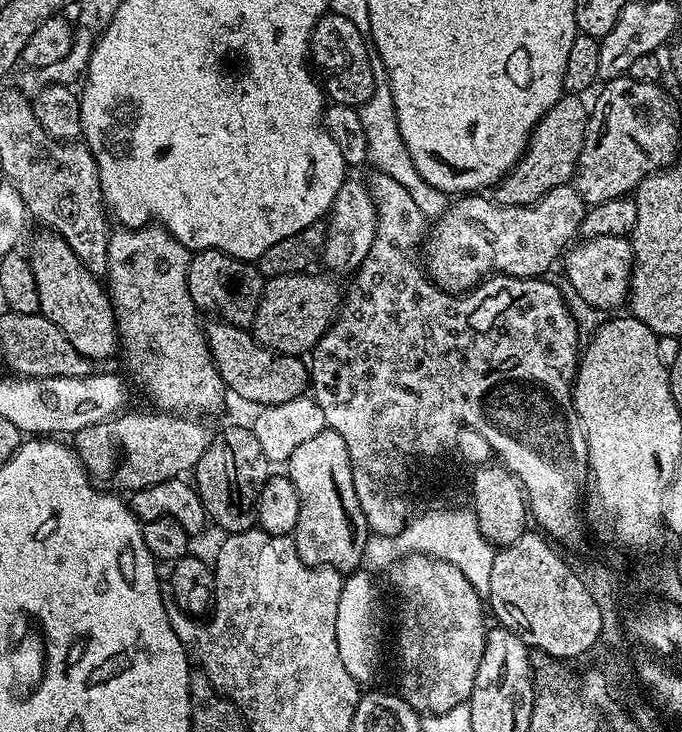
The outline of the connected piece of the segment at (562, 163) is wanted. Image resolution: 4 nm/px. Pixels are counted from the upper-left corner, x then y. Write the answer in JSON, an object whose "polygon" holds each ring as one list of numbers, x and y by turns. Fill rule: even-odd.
{"polygon":[[576,94,561,95,558,103,536,123,520,160,495,185,494,198,500,204,531,204,533,200,540,199,550,190,569,183,575,177,590,111,589,105,583,104,580,99]]}

